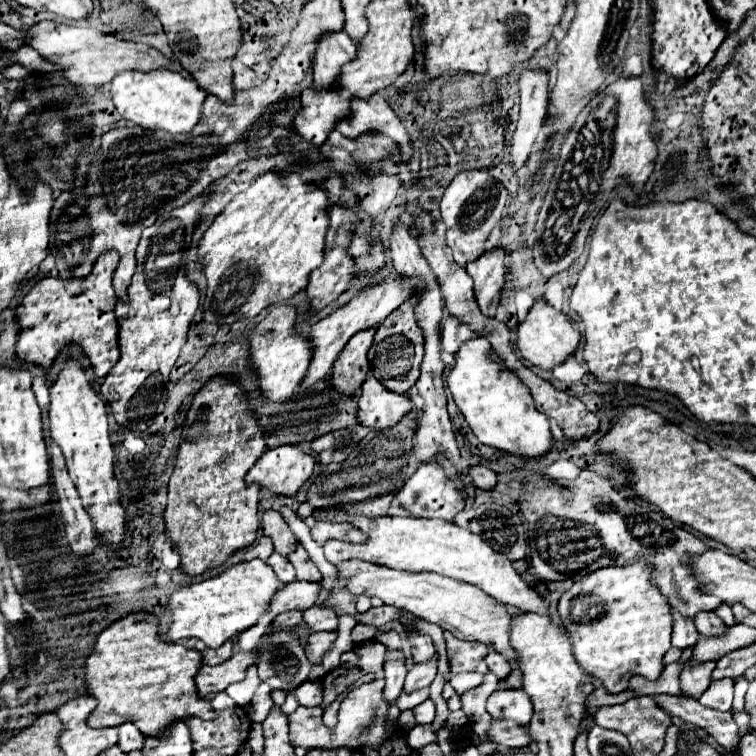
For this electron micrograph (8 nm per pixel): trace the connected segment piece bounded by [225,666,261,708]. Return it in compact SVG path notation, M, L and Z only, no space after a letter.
M251 666L249 672L247 672L247 678L245 678L243 682L239 682L239 684L231 684L225 692L235 700L237 706L249 708L259 684L261 684L261 680L259 680L259 676L257 676L257 672L255 672L255 666Z

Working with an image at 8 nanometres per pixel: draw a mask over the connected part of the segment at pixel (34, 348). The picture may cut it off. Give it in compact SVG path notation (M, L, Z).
M107 252L97 260L93 272L85 280L39 280L33 290L23 298L21 306L15 310L15 318L19 324L19 340L15 350L17 358L49 370L65 346L77 344L89 358L97 376L105 376L119 360L119 328L113 314L117 296L111 284L117 262L117 252Z

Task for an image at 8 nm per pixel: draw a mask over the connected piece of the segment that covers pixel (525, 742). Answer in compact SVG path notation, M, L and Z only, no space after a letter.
M493 720L489 738L491 742L503 744L507 748L527 748L533 744L531 734L525 730L525 726L511 720Z

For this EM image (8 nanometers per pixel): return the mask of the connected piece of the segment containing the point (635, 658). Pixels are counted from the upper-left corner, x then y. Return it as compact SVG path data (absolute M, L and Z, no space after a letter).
M635 562L621 568L603 568L587 574L575 582L573 590L565 598L587 596L585 618L587 624L567 626L573 640L573 654L577 664L593 678L601 680L607 692L623 692L629 686L629 678L639 674L647 680L657 680L663 670L663 656L671 648L673 616L667 596L651 580L653 566L647 562Z

